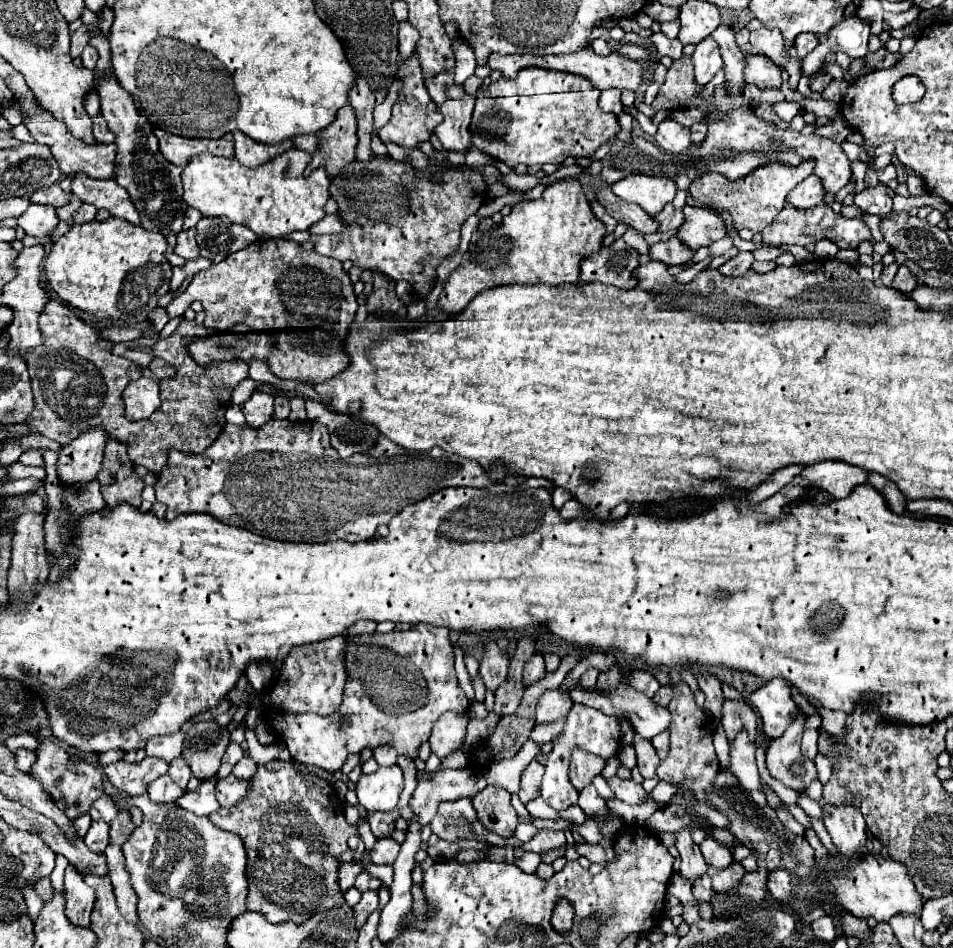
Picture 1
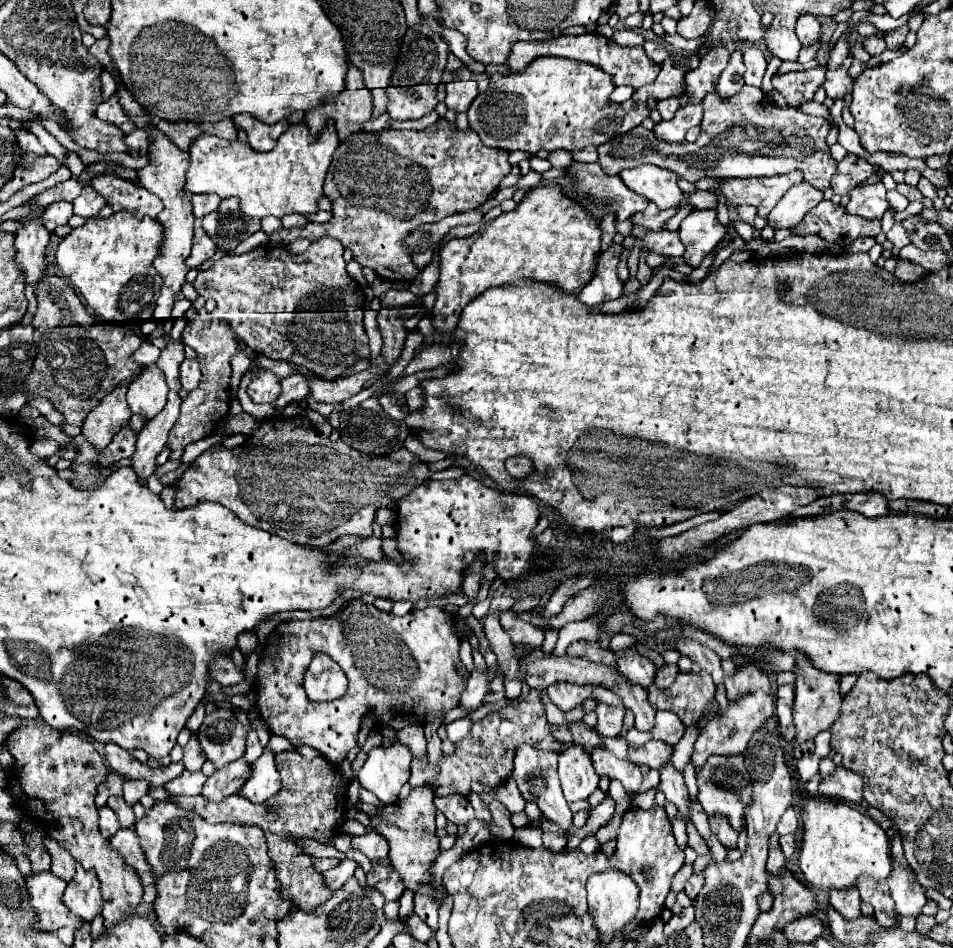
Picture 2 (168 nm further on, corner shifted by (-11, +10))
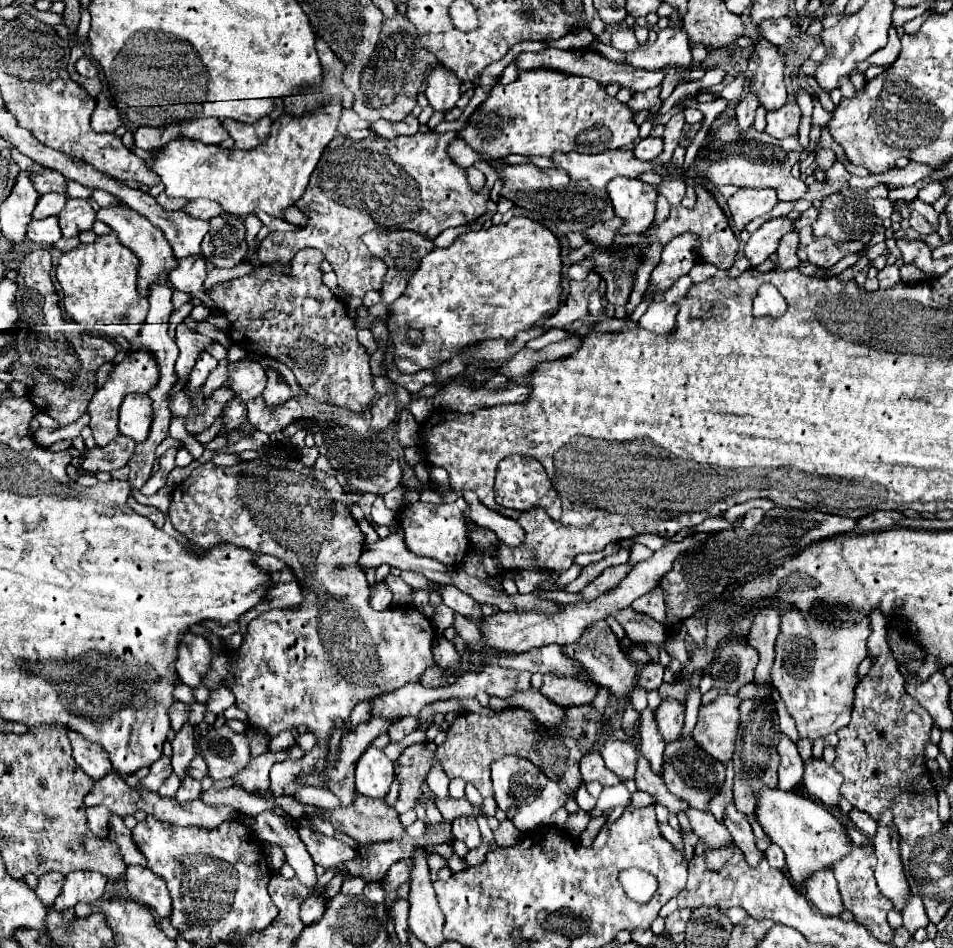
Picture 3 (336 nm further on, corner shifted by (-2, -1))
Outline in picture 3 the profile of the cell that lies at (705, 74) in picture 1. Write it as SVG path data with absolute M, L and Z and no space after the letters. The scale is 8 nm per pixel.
M680 109L680 111L666 123L666 129L664 129L664 151L656 157L656 163L662 163L662 165L670 163L672 153L674 153L674 149L676 149L676 145L678 145L680 135L682 135L684 123L686 123L686 121L684 121L684 109Z

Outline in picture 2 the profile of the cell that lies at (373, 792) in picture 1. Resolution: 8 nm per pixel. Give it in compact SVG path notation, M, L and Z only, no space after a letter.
M401 742L373 748L359 770L359 784L371 790L383 804L397 802L401 786L409 780L411 752Z

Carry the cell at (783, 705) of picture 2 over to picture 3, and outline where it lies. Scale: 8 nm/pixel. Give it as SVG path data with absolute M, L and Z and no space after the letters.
M780 733L780 743L778 743L778 755L780 755L780 767L778 767L778 777L780 777L780 789L792 789L802 781L804 775L804 761L798 755L796 743Z

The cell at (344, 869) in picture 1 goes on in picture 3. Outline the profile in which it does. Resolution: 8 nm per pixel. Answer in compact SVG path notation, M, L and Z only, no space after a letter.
M314 891L304 903L302 903L302 909L300 909L300 919L304 921L304 925L308 923L316 923L316 919L320 919L324 915L324 905L326 899L324 899L324 893L322 891Z

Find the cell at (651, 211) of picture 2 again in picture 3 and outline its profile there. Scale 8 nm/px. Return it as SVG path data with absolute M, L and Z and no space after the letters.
M610 219L610 221L604 221L600 225L594 225L590 227L590 231L586 231L588 239L598 243L598 245L612 245L614 239L618 237L618 229L624 225L624 219Z

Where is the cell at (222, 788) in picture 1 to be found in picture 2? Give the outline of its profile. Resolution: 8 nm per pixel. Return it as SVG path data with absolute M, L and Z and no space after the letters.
M265 746L265 752L257 762L251 764L251 778L245 782L245 786L239 790L241 796L255 804L263 804L269 800L269 796L277 794L281 790L281 778L273 762L275 752Z

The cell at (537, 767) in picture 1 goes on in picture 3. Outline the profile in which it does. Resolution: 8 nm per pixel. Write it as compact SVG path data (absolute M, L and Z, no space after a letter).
M508 755L492 763L494 799L502 811L520 807L536 797L548 783L548 777L528 759Z

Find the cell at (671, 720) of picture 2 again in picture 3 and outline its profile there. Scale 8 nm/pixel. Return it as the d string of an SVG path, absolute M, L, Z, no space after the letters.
M666 699L660 703L660 707L654 711L658 729L666 743L672 743L678 739L682 725L684 725L684 707L680 703L672 703L672 699Z

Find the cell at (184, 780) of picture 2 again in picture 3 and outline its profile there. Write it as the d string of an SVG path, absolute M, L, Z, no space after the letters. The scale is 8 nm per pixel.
M188 777L188 779L184 779L184 781L182 781L180 789L176 791L176 801L178 801L178 803L194 801L194 799L198 799L198 797L200 797L200 793L202 793L202 785L200 785L200 781L196 781L196 779Z

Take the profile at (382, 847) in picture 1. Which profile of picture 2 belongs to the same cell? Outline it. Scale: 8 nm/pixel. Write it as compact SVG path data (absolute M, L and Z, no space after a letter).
M367 832L363 836L353 836L351 846L363 852L369 860L381 860L389 854L389 844L375 832Z

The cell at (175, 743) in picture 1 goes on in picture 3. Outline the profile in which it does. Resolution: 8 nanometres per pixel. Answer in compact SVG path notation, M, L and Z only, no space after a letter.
M162 755L152 767L146 779L140 781L140 787L136 789L148 789L148 791L158 791L158 787L166 781L166 777L173 772L172 765L170 765L170 757Z

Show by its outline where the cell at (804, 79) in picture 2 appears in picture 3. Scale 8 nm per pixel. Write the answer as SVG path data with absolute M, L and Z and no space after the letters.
M788 101L784 107L780 107L776 111L768 111L766 121L768 121L766 133L776 139L796 135L798 125L800 125L800 107L796 101Z

